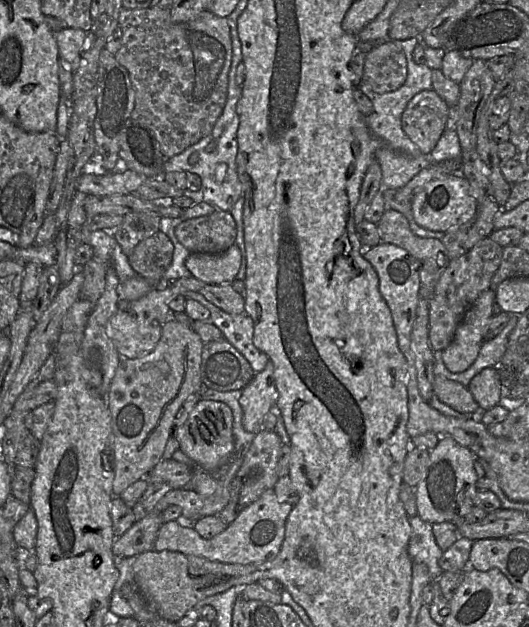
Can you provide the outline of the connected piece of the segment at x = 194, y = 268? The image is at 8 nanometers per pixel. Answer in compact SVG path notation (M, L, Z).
M234 243L219 254L190 253L185 261L191 276L206 284L231 284L241 265L241 253Z

